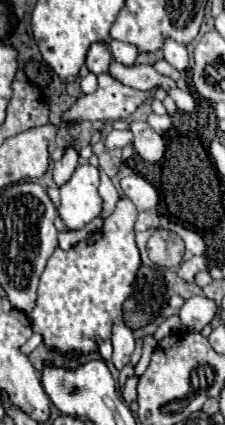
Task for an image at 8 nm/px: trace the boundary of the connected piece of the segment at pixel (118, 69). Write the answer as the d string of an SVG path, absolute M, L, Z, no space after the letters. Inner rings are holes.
M112 59L110 69L108 69L108 75L112 75L122 85L128 85L128 87L140 89L140 91L152 89L156 85L160 89L166 89L168 91L170 87L176 85L170 77L160 75L152 65L146 65L146 63L134 63L134 65L126 67L126 65L122 65L122 63L118 63L118 61Z

